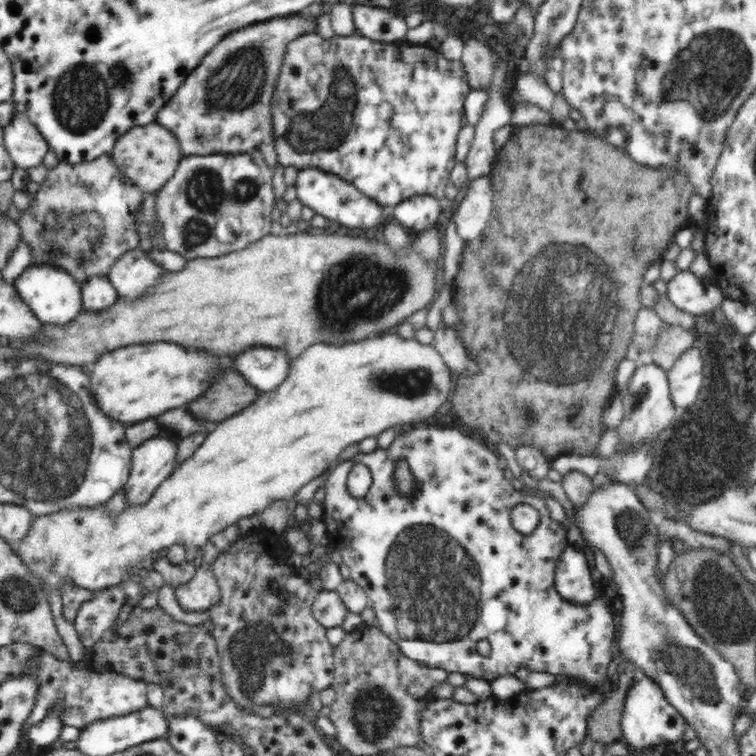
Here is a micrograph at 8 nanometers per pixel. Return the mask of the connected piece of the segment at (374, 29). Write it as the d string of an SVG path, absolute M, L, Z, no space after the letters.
M352 5L352 18L357 32L375 41L400 41L405 38L408 26L404 12L392 12L383 7Z

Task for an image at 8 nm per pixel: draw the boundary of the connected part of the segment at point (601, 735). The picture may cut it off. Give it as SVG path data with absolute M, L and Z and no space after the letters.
M614 688L612 696L596 706L596 710L588 716L588 734L594 742L609 745L617 742L623 735L621 731L621 716L623 702L626 697L626 688Z

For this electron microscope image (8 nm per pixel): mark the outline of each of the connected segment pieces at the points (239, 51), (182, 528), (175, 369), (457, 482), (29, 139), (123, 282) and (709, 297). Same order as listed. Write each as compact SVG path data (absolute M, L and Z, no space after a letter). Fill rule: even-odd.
M294 14L228 33L159 109L155 122L174 134L184 157L216 152L242 154L255 150L266 138L273 136L272 94L286 48L294 38L315 32L315 28L314 15L304 18Z
M394 330L392 334L384 332L382 334L372 336L366 339L345 342L344 344L318 343L309 346L304 352L299 353L290 362L290 368L287 369L286 377L283 378L282 384L278 388L270 391L260 392L246 409L235 416L228 417L218 424L211 424L211 431L206 435L203 444L192 454L186 458L184 462L180 462L174 469L174 473L167 480L158 486L158 489L140 505L129 505L124 509L118 518L110 518L106 514L102 514L102 508L96 508L90 505L90 508L82 506L71 506L64 509L58 509L55 512L40 515L40 518L34 518L34 522L30 522L27 532L20 537L20 548L16 548L16 552L20 552L20 559L23 566L30 569L30 573L34 577L42 580L44 586L54 586L60 588L64 583L74 583L78 587L91 591L102 591L110 587L116 587L122 582L122 576L130 568L130 566L140 566L140 560L146 556L150 556L152 552L160 552L162 548L184 547L186 550L196 547L202 548L206 545L206 541L220 530L224 530L227 526L238 524L240 518L256 517L266 510L272 502L276 500L292 499L306 484L315 480L326 472L327 468L336 462L338 456L348 448L351 444L359 444L366 438L377 438L381 432L392 429L394 426L406 426L412 422L426 422L430 420L444 402L450 398L450 390L454 386L453 380L450 379L453 373L448 370L445 360L441 354L430 344L421 343L415 336L410 339L404 339Z
M157 342L126 345L103 353L87 368L89 394L95 406L116 423L132 424L176 408L184 408L188 401L200 396L218 368L231 369L232 357L209 356L201 350Z
M432 426L414 428L412 432L406 432L400 438L396 438L388 449L384 450L378 447L371 454L360 452L352 456L352 459L339 463L328 474L328 480L324 484L326 495L322 504L322 520L326 522L330 544L336 551L340 552L342 562L350 568L350 578L366 591L370 605L375 610L375 615L379 622L379 630L398 645L404 656L421 663L422 666L457 672L468 677L482 678L482 680L489 682L499 676L514 675L519 668L527 667L530 672L548 672L548 674L554 674L555 676L557 674L574 676L576 680L582 680L588 686L600 688L604 684L604 680L606 680L608 664L614 662L612 661L612 646L614 646L614 636L616 636L614 616L608 610L608 606L604 606L604 600L600 600L598 597L587 603L580 603L566 599L557 591L554 580L555 568L562 552L568 546L563 527L564 523L552 520L546 507L545 499L536 497L533 494L523 494L522 491L516 490L511 482L504 478L504 471L504 468L499 463L498 456L492 454L482 444L478 444L476 440L464 436L462 432L458 432L454 428L432 428ZM400 460L408 463L408 467L410 467L410 471L417 481L417 488L410 496L400 495L396 491L396 487L394 487L394 470L396 470L395 466ZM356 463L366 465L373 479L370 491L362 498L356 498L348 493L348 474L350 474L350 470ZM519 504L533 506L540 515L540 522L533 536L523 535L512 525L510 510ZM480 640L488 640L490 643L490 654L488 656L480 655L480 652L478 652L478 642Z
M16 111L13 119L3 127L6 150L18 168L34 168L48 152L48 143L40 131L24 114Z
M136 247L121 254L107 276L118 296L131 299L143 295L166 272L162 265L146 255L145 250Z
M678 270L666 286L666 297L669 301L694 316L706 314L725 299L716 284L704 284L700 277L690 270Z

